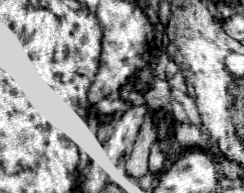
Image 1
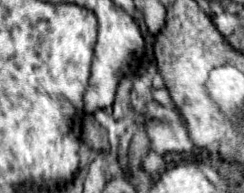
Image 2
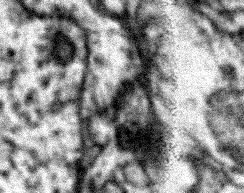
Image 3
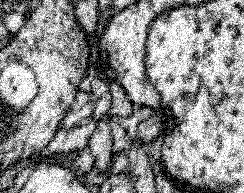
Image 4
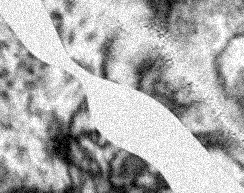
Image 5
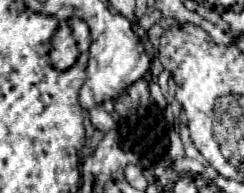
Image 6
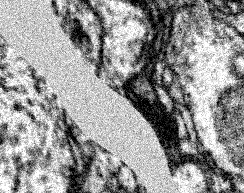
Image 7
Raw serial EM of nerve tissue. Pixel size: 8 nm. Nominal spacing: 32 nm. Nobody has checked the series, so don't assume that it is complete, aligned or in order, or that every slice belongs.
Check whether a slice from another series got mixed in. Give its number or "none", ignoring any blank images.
none

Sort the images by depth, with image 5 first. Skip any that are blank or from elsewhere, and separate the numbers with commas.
5, 2, 4, 1, 7, 3, 6

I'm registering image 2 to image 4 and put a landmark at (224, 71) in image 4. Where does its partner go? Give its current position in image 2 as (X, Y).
(21, 74)

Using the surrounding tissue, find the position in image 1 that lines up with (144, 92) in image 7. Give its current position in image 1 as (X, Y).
(143, 87)

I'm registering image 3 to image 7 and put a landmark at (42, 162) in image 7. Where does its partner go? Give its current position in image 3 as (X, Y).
(49, 161)

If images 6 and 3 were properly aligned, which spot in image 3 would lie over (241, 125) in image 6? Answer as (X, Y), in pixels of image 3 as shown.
(236, 116)

